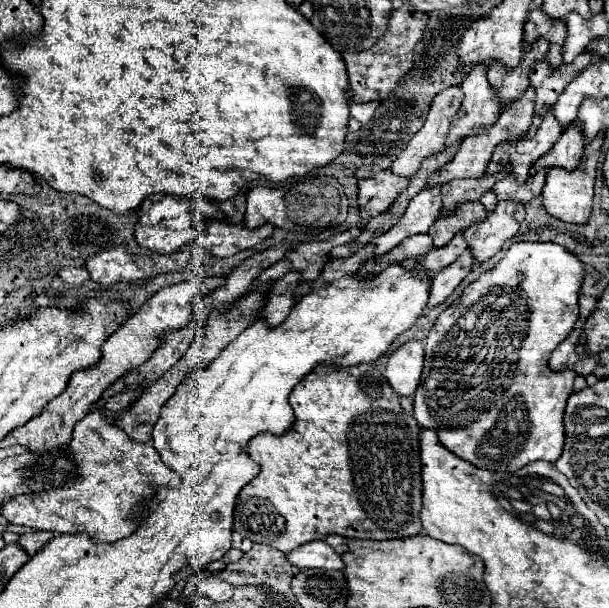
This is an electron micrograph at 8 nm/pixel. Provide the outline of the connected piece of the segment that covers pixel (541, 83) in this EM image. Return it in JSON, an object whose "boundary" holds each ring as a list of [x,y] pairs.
{"boundary":[[[582,52],[580,56],[574,58],[572,64],[562,64],[562,66],[558,66],[558,68],[550,68],[548,60],[538,60],[538,68],[530,74],[530,84],[536,88],[536,114],[534,114],[536,122],[534,122],[534,126],[536,126],[538,120],[546,114],[546,110],[558,100],[558,96],[564,92],[566,84],[570,84],[570,80],[574,80],[574,76],[576,76],[582,68],[590,66],[590,62],[592,62],[592,52]]]}

